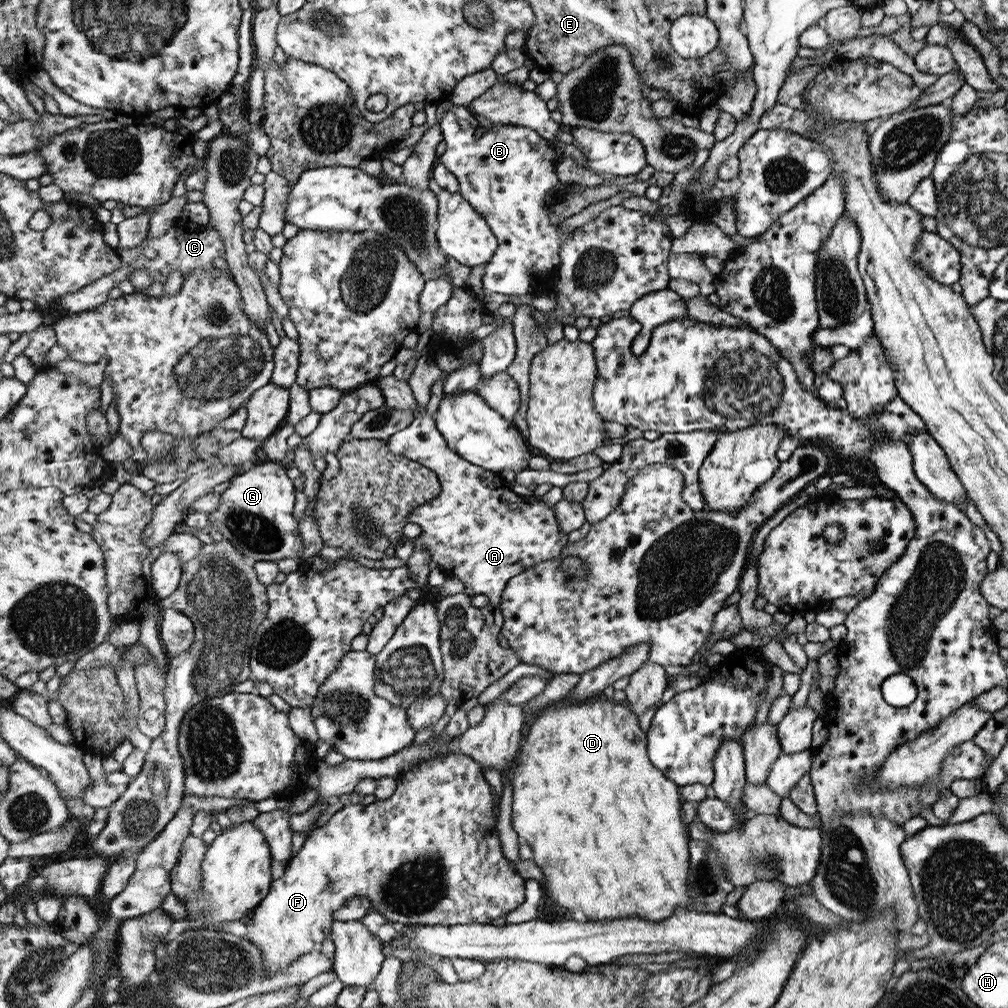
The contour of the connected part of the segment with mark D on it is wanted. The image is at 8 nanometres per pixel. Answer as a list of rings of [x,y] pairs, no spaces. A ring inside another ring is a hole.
[[[595,697],[582,702],[559,701],[547,706],[548,710],[538,716],[538,720],[530,726],[528,736],[524,740],[519,759],[510,773],[513,786],[512,824],[520,838],[524,838],[534,853],[533,861],[541,868],[544,875],[542,887],[550,896],[552,902],[560,909],[567,910],[569,918],[581,918],[588,921],[600,921],[602,923],[619,918],[645,918],[651,922],[663,922],[671,918],[676,910],[693,910],[689,893],[688,868],[688,838],[686,838],[686,826],[682,824],[680,816],[680,798],[678,798],[678,786],[670,780],[664,772],[660,772],[656,765],[652,764],[646,754],[646,732],[640,730],[636,715],[630,708],[622,706],[622,702],[603,697]]]

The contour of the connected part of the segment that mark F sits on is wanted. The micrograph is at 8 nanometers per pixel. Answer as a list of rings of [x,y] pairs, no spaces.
[[[446,752],[444,755],[438,754],[422,761],[396,779],[397,785],[390,798],[376,800],[368,805],[361,802],[344,805],[322,827],[310,830],[300,851],[286,862],[283,876],[273,880],[267,898],[252,911],[251,919],[247,924],[248,932],[244,939],[252,942],[252,945],[256,945],[262,951],[262,961],[270,977],[276,975],[278,971],[284,971],[286,967],[296,963],[300,957],[318,949],[319,945],[330,936],[333,915],[352,898],[366,897],[371,902],[372,908],[395,923],[446,927],[456,924],[491,923],[494,918],[504,917],[526,902],[527,879],[520,876],[519,872],[510,866],[510,860],[502,856],[502,846],[498,840],[496,824],[500,796],[493,794],[491,786],[486,782],[484,768],[479,761],[465,754]]]

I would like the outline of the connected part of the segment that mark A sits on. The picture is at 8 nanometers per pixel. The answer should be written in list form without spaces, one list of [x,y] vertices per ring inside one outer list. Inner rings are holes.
[[[427,415],[414,418],[404,430],[395,432],[386,442],[392,453],[407,457],[408,460],[422,464],[439,474],[440,485],[443,486],[440,495],[430,503],[416,507],[412,516],[408,516],[408,523],[416,524],[422,530],[419,537],[410,541],[414,543],[415,548],[428,549],[432,555],[431,559],[439,564],[438,567],[447,578],[456,577],[464,582],[467,596],[484,595],[488,597],[490,604],[498,605],[512,578],[526,571],[534,563],[558,557],[566,546],[568,534],[560,531],[560,522],[554,506],[542,504],[542,497],[535,495],[518,496],[510,486],[506,486],[504,478],[500,478],[500,472],[488,471],[464,460],[447,444],[447,439],[439,431],[434,417]]]

